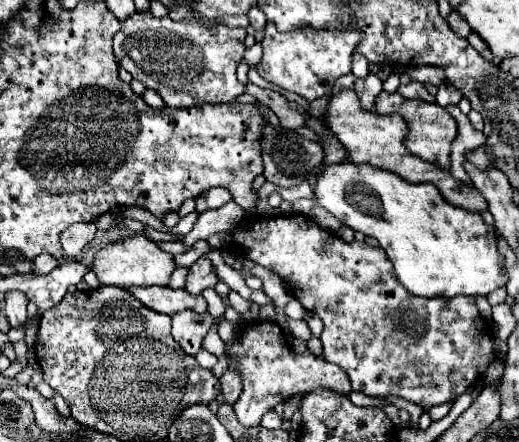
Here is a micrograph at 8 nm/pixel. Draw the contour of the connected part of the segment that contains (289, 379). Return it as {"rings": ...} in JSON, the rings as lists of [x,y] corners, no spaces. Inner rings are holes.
{"rings":[[[275,322],[247,326],[237,342],[225,346],[225,352],[239,362],[243,376],[243,394],[233,404],[235,414],[243,426],[259,426],[263,414],[271,412],[277,404],[289,400],[295,394],[305,394],[315,388],[331,388],[341,394],[351,392],[347,374],[339,366],[327,364],[325,360],[315,358],[309,352],[295,354],[283,330]]]}

